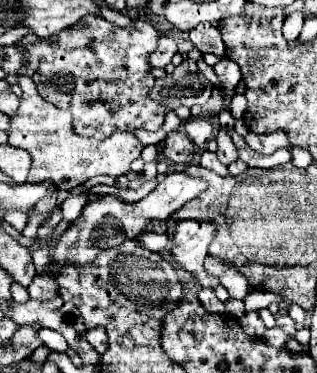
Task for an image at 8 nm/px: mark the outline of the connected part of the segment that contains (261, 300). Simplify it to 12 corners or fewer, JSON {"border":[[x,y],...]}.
{"border":[[252,289],[243,301],[246,312],[268,308],[281,297]]}

